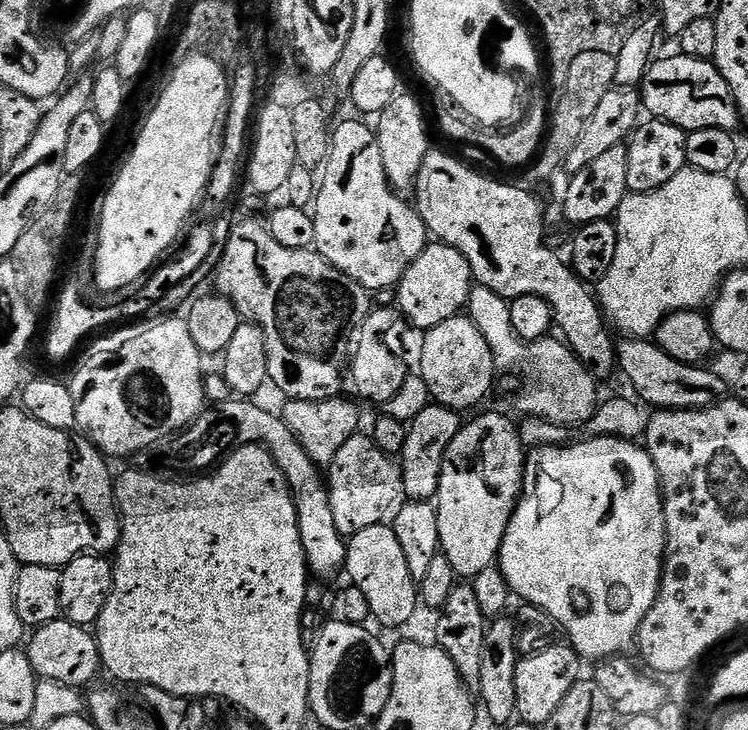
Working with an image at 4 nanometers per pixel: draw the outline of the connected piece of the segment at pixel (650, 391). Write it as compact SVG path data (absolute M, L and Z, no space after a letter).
M624 338L617 343L616 354L618 368L626 379L632 383L645 405L653 404L656 410L671 410L674 408L709 408L719 404L730 392L730 384L723 380L716 372L707 372L707 367L683 364L671 360L660 349L659 344L648 338Z

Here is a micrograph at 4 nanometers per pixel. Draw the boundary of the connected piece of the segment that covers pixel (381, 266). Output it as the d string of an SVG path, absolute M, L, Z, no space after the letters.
M363 119L360 120L344 120L341 124L339 121L333 127L328 161L319 173L314 201L314 248L321 258L334 265L343 276L358 282L369 293L377 294L383 288L395 289L414 258L418 258L418 254L428 247L430 233L415 207L409 201L407 204L404 201L407 199L401 198L388 187L388 175L382 166L380 137L363 124Z

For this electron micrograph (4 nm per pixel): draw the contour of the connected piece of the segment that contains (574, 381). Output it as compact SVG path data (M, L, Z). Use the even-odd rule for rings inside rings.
M476 286L473 287L468 299L466 315L468 319L474 322L474 326L478 326L478 330L482 330L482 338L486 338L486 346L490 346L497 369L501 373L521 372L528 379L524 384L524 389L520 392L520 397L516 400L517 406L522 410L521 413L524 416L541 416L550 422L565 426L583 425L584 421L596 413L598 407L598 399L596 400L597 381L593 380L591 372L581 361L577 360L572 349L564 343L563 339L545 338L531 342L520 340L518 334L514 334L514 326L510 326L508 305L509 301L503 300L498 294L494 294L494 290Z

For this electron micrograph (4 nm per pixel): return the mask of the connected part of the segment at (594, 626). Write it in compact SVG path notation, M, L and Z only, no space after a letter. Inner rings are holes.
M594 436L581 441L581 444L569 442L562 448L537 448L527 453L524 462L524 487L500 547L498 567L512 587L513 593L519 599L521 596L525 605L540 609L545 617L552 619L553 616L564 627L564 632L568 635L567 643L575 648L585 661L599 662L621 655L625 651L623 648L635 641L646 614L650 614L660 593L660 580L664 577L664 552L668 548L668 535L658 470L647 448L631 440L619 440L613 436Z

